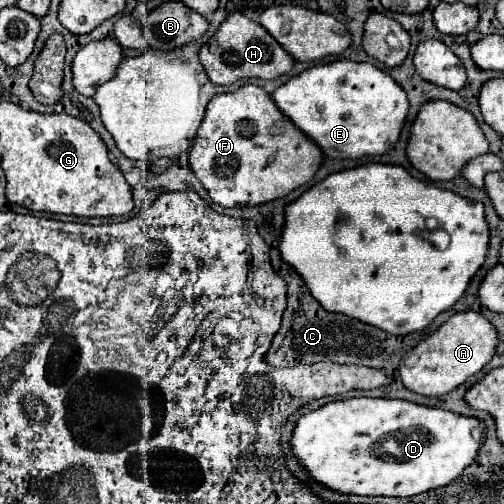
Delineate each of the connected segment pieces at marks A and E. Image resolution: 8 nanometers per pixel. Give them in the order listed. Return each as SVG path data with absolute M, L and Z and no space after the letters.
M466 311L466 313L454 313L436 333L422 339L416 345L418 361L414 367L400 365L400 377L404 385L420 395L446 395L466 383L472 375L482 371L486 363L492 361L496 355L498 345L498 333L494 331L492 323L482 317L480 313Z
M348 59L316 65L272 93L278 109L288 115L294 125L314 139L326 157L362 159L384 155L384 143L396 143L410 103L406 91L372 63L356 63Z

